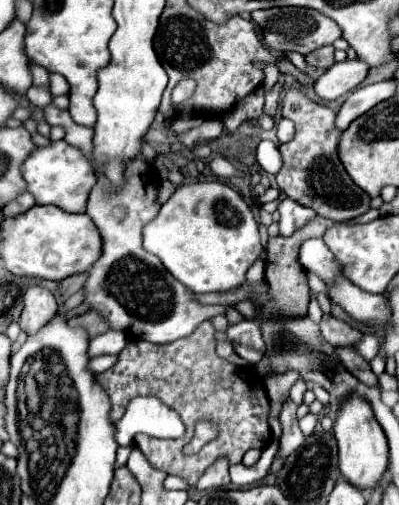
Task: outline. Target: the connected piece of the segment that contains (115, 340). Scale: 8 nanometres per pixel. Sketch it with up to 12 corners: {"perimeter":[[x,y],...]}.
{"perimeter":[[108,331],[90,341],[88,355],[118,355],[126,333]]}

